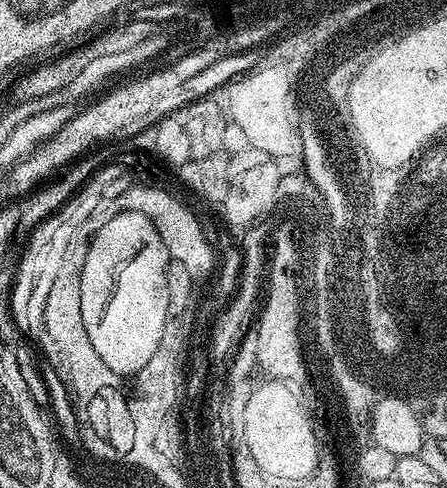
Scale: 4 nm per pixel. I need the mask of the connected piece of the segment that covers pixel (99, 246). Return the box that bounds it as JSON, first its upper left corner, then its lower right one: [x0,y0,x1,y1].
[78,211,168,377]

